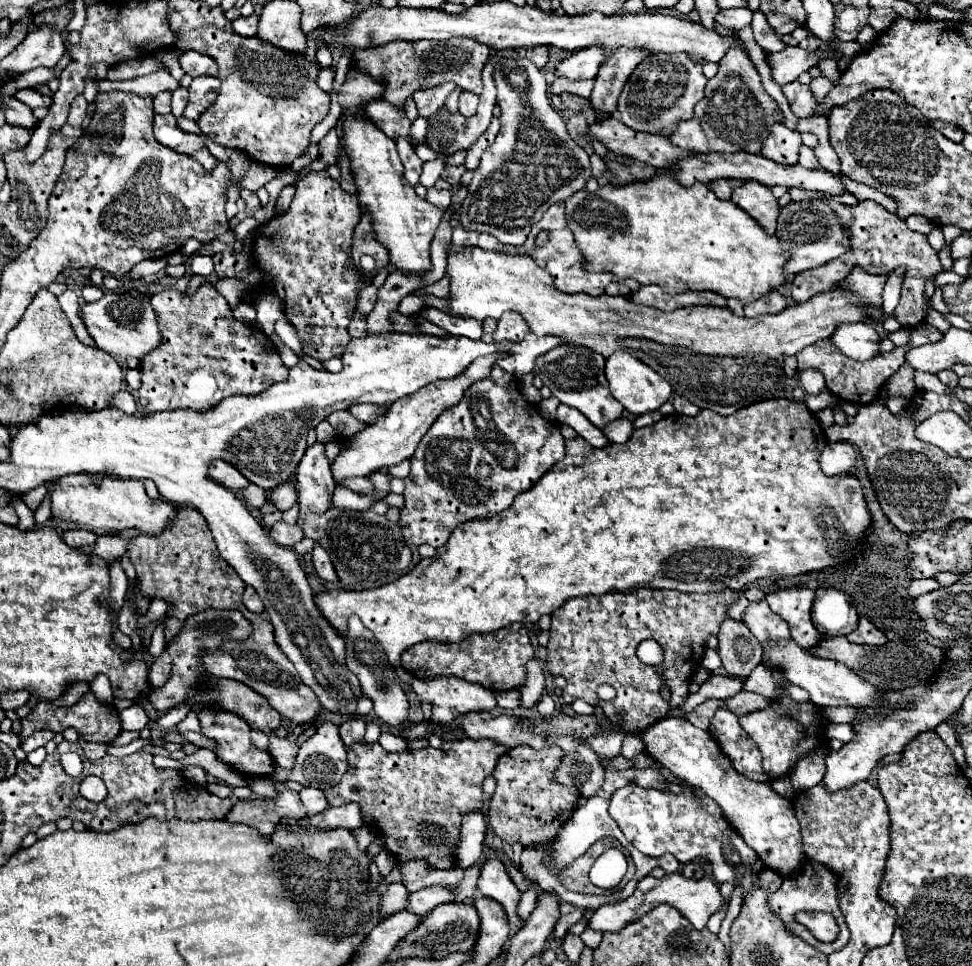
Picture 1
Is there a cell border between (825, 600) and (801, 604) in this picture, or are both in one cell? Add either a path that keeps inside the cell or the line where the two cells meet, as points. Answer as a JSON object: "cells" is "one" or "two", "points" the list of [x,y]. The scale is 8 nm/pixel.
{"cells":"two","points":[[816,590],[816,596],[814,597],[814,602],[811,608],[811,620],[813,621],[813,626],[822,635]]}

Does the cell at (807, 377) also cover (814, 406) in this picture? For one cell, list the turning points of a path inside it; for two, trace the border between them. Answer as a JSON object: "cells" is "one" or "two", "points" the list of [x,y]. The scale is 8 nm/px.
{"cells":"two","points":[[807,395],[817,395],[821,392],[824,392],[826,389]]}

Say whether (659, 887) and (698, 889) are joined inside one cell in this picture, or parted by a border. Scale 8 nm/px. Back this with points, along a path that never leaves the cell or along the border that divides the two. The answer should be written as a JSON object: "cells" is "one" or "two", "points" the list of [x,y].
{"cells":"one","points":[[679,891]]}

